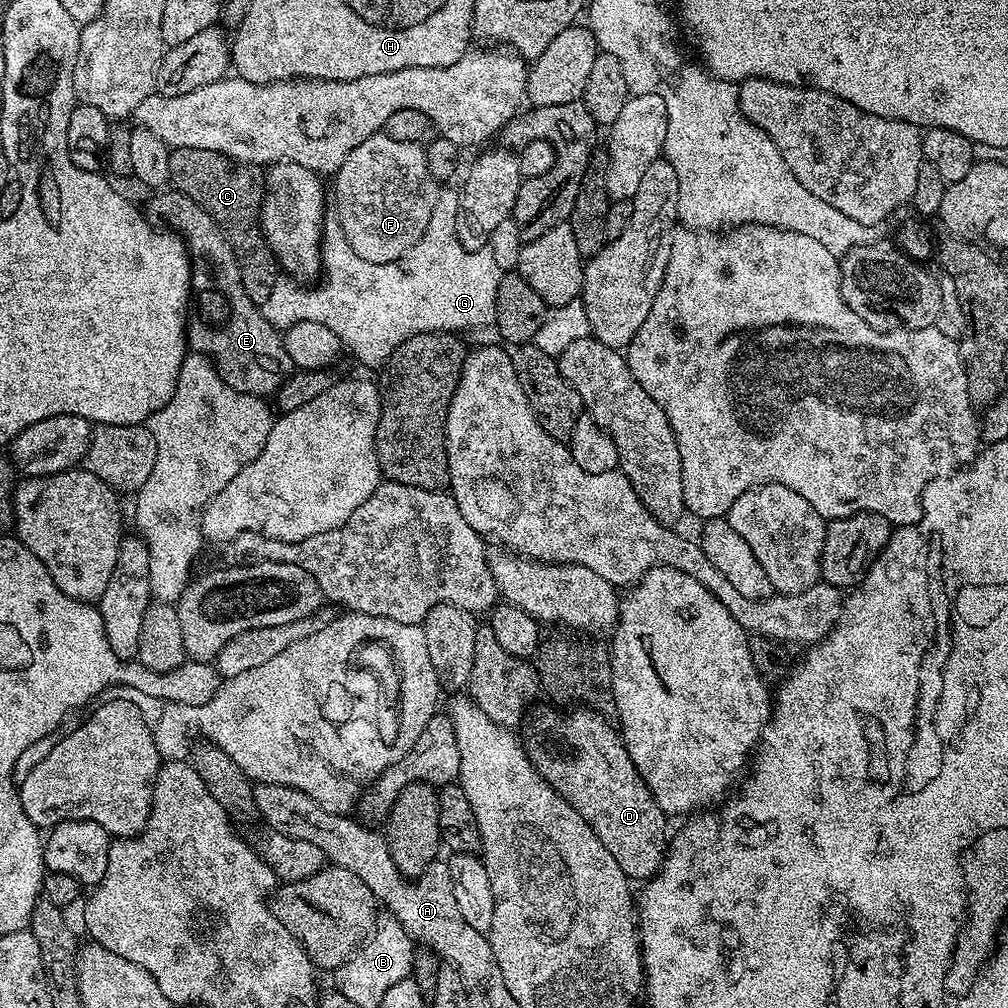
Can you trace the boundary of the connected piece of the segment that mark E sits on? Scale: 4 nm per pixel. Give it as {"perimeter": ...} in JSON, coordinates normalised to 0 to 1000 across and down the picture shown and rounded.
{"perimeter":[[[159,188],[147,198],[147,203],[142,203],[141,209],[148,218],[152,220],[158,220],[159,217],[164,214],[167,217],[166,225],[170,229],[176,231],[180,238],[183,239],[186,248],[187,256],[190,263],[190,284],[188,287],[188,309],[185,313],[185,341],[189,348],[198,349],[200,352],[205,353],[209,357],[211,363],[214,364],[214,369],[224,379],[224,383],[228,383],[232,387],[237,389],[247,389],[249,393],[257,393],[259,395],[265,394],[267,391],[272,391],[275,386],[279,385],[286,377],[286,374],[290,372],[292,364],[289,359],[288,352],[284,351],[284,346],[281,343],[281,335],[279,330],[274,325],[275,322],[271,318],[263,315],[262,313],[254,304],[244,304],[244,295],[242,293],[242,285],[240,284],[240,272],[236,272],[236,260],[232,256],[232,248],[228,244],[228,240],[222,234],[222,229],[215,224],[212,220],[212,216],[208,216],[208,212],[204,212],[204,208],[200,208],[200,204],[196,204],[196,200],[192,200],[188,196],[185,196],[179,190],[174,188]]]}

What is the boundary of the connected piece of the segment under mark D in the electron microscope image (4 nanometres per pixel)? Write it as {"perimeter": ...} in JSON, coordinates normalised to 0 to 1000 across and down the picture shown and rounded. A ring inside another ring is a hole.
{"perimeter":[[[548,700],[543,701],[529,701],[519,719],[520,745],[524,747],[526,756],[532,761],[533,768],[559,794],[565,796],[567,803],[583,816],[585,823],[589,823],[593,835],[597,835],[597,839],[601,839],[601,843],[609,847],[609,855],[617,859],[624,874],[646,873],[655,864],[665,840],[665,824],[663,825],[665,813],[657,804],[657,800],[649,796],[649,788],[635,771],[619,738],[618,730],[609,721],[606,713],[600,712],[590,704],[553,704]]]}

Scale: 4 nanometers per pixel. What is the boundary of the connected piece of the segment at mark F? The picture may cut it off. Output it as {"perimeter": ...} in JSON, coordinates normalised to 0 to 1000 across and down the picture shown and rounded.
{"perimeter":[[[374,133],[363,137],[359,145],[351,145],[347,153],[332,171],[333,179],[333,210],[331,217],[339,224],[339,232],[343,232],[343,240],[351,247],[355,256],[363,256],[363,260],[391,260],[407,244],[419,236],[423,224],[427,220],[427,212],[431,208],[435,180],[429,175],[424,165],[422,148],[411,141],[395,141],[391,137]]]}

